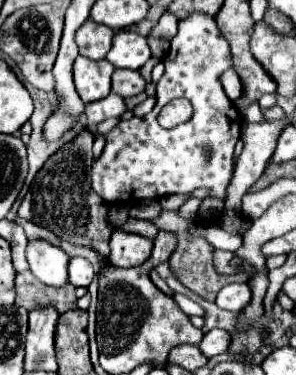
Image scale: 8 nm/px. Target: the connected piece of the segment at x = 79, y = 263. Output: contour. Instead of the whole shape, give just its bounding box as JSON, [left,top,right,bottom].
[68,257,94,287]

